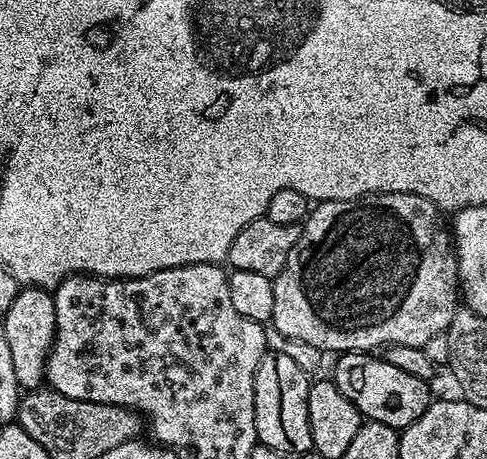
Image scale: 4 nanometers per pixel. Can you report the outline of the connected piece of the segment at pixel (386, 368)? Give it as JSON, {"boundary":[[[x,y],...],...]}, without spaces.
{"boundary":[[[345,351],[337,359],[340,360],[336,363],[334,374],[336,387],[367,422],[403,429],[418,421],[418,417],[422,417],[422,413],[426,413],[434,401],[434,394],[428,388],[431,387],[429,380],[413,377],[398,369],[398,365],[390,365],[382,357],[372,353]]]}

